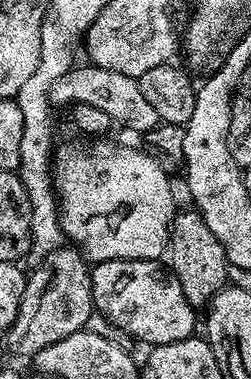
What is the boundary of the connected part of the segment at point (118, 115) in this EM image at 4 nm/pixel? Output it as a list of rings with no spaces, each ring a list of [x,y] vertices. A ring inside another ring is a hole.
[[[92,63],[84,64],[74,64],[55,83],[52,100],[58,106],[60,106],[59,104],[68,106],[70,103],[76,102],[90,104],[91,107],[97,107],[104,114],[109,115],[113,123],[126,125],[127,128],[134,129],[137,135],[143,135],[148,129],[159,123],[155,115],[155,107],[151,107],[151,103],[147,103],[147,98],[143,96],[141,82],[138,78],[128,77],[116,71],[109,71]]]

